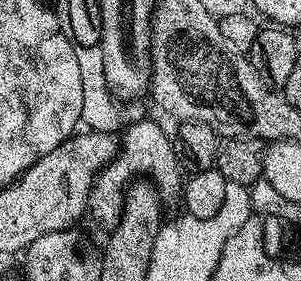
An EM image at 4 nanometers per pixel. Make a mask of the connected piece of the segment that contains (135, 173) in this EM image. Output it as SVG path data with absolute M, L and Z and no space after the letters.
M147 118L138 121L135 124L127 123L125 125L126 133L120 136L120 147L117 156L94 177L94 184L90 187L90 202L88 205L88 216L91 216L103 230L109 230L116 227L122 213L122 197L128 185L135 178L145 178L158 188L159 196L169 198L177 197L184 187L184 169L178 162L178 154L174 150L173 139L154 121L154 118Z

